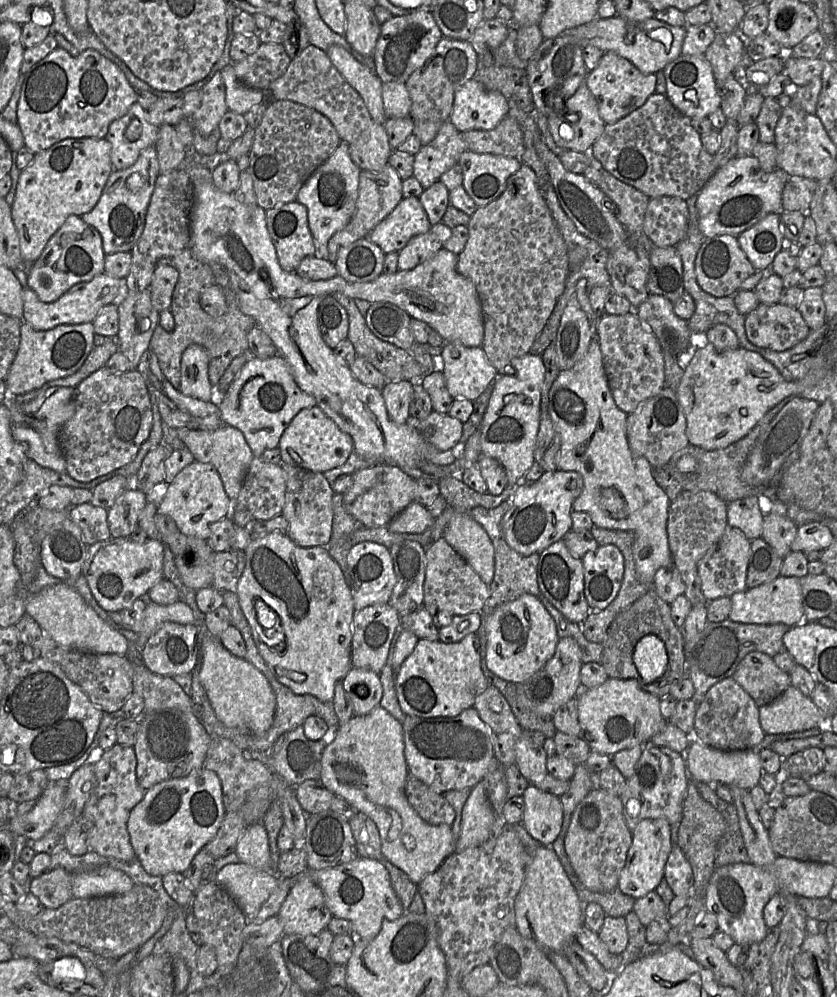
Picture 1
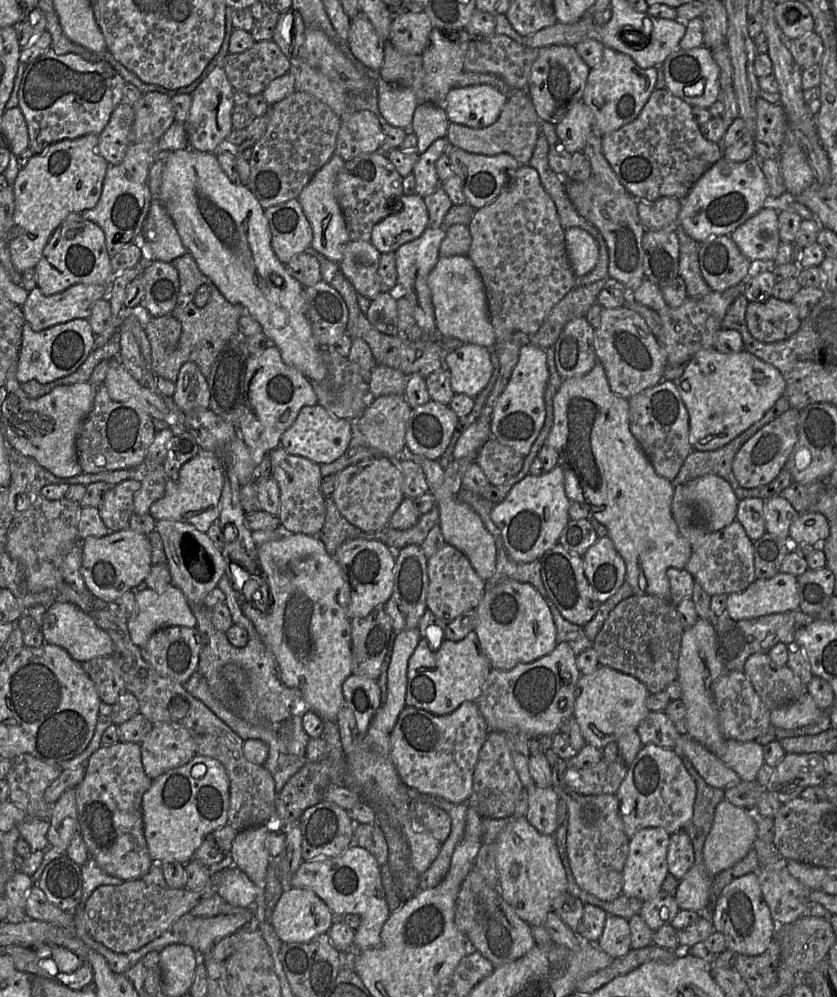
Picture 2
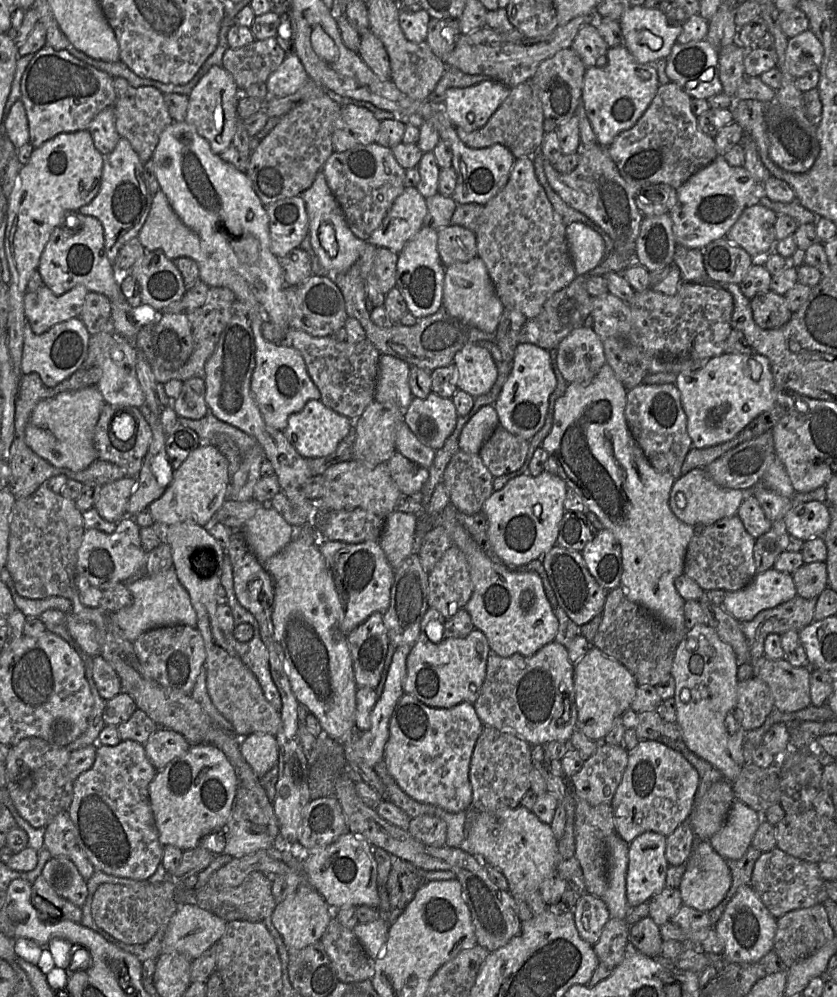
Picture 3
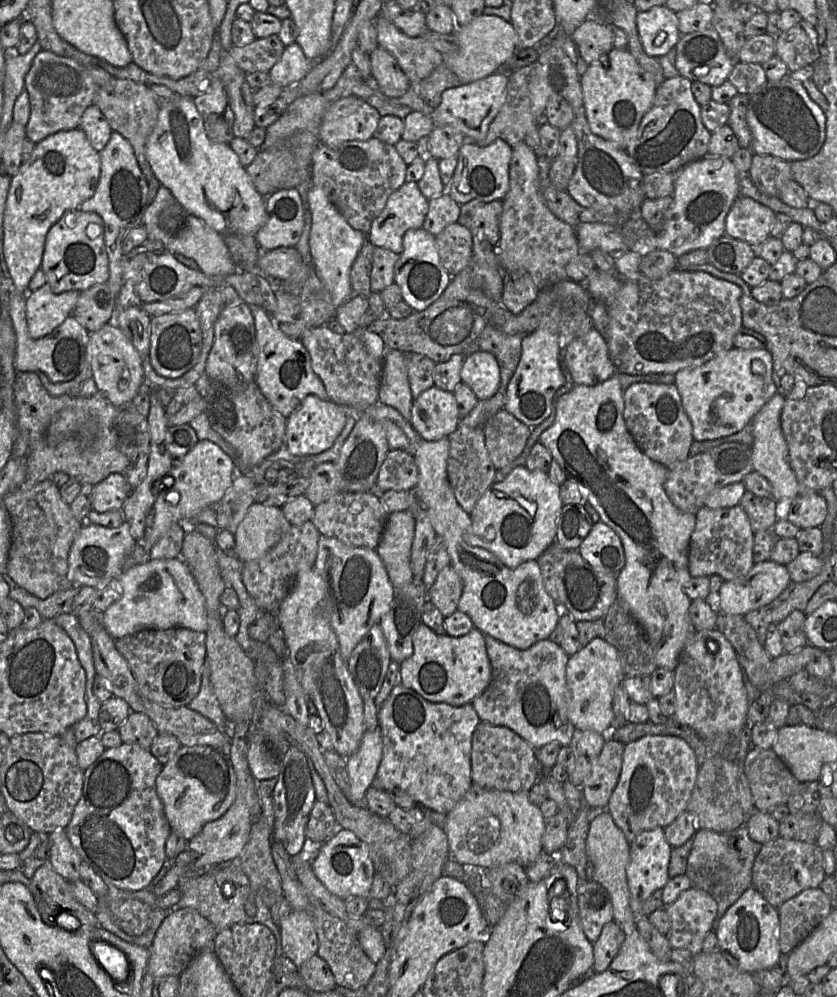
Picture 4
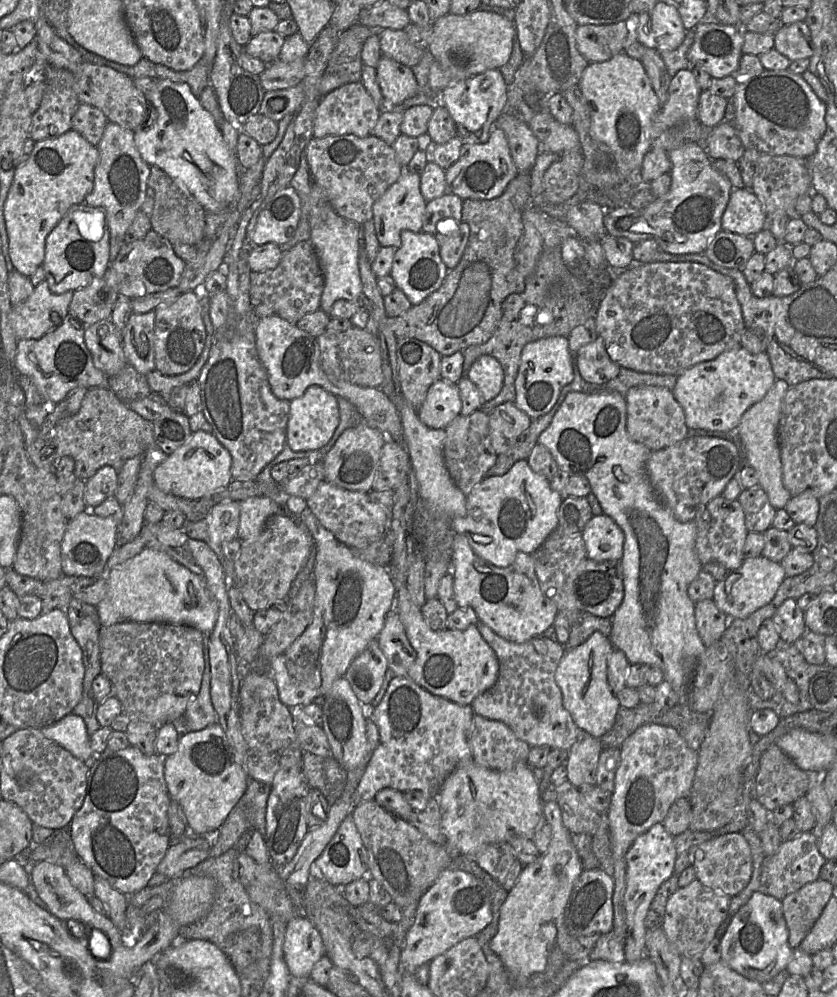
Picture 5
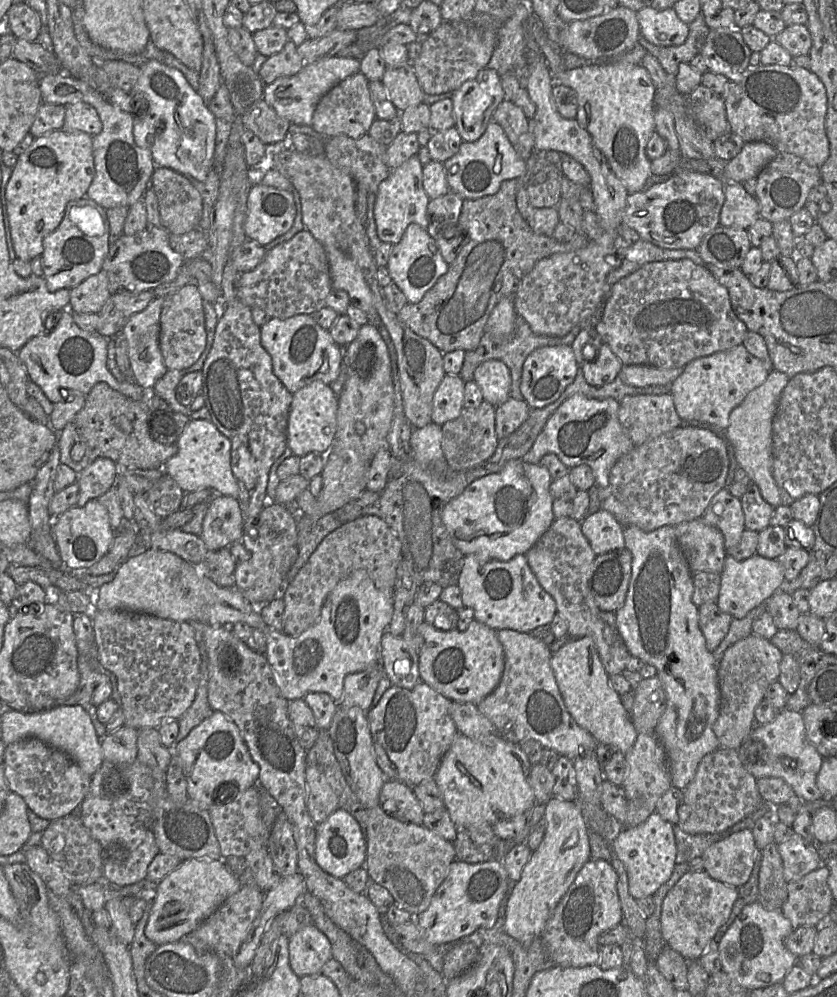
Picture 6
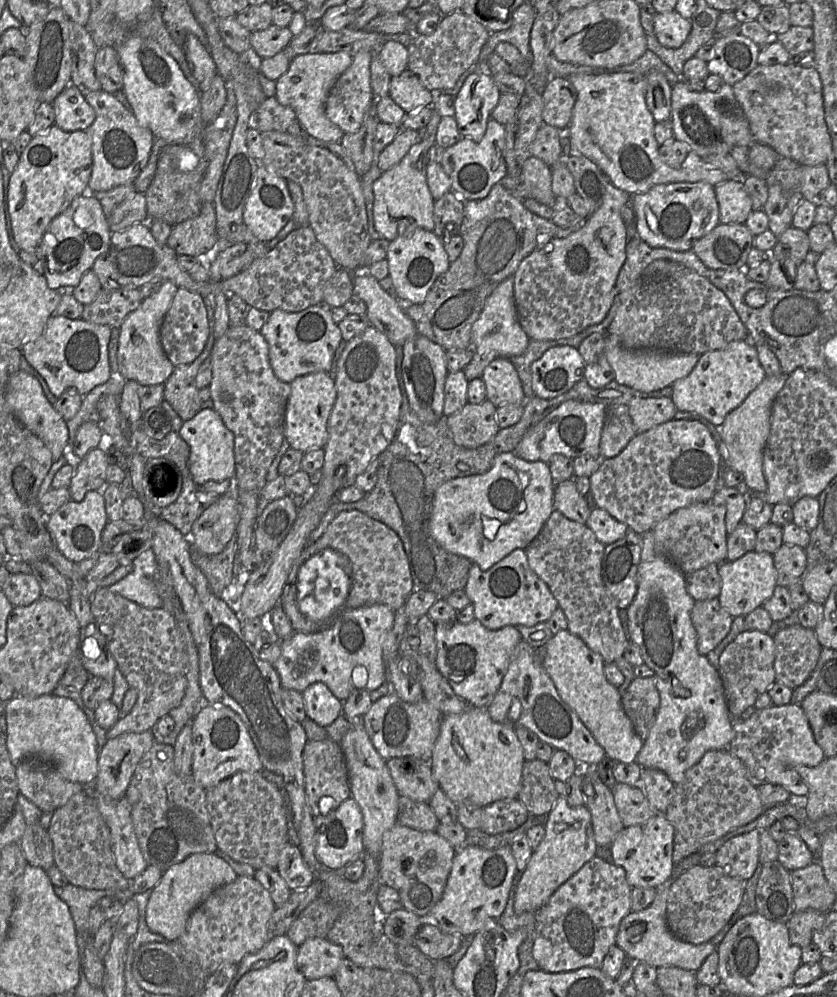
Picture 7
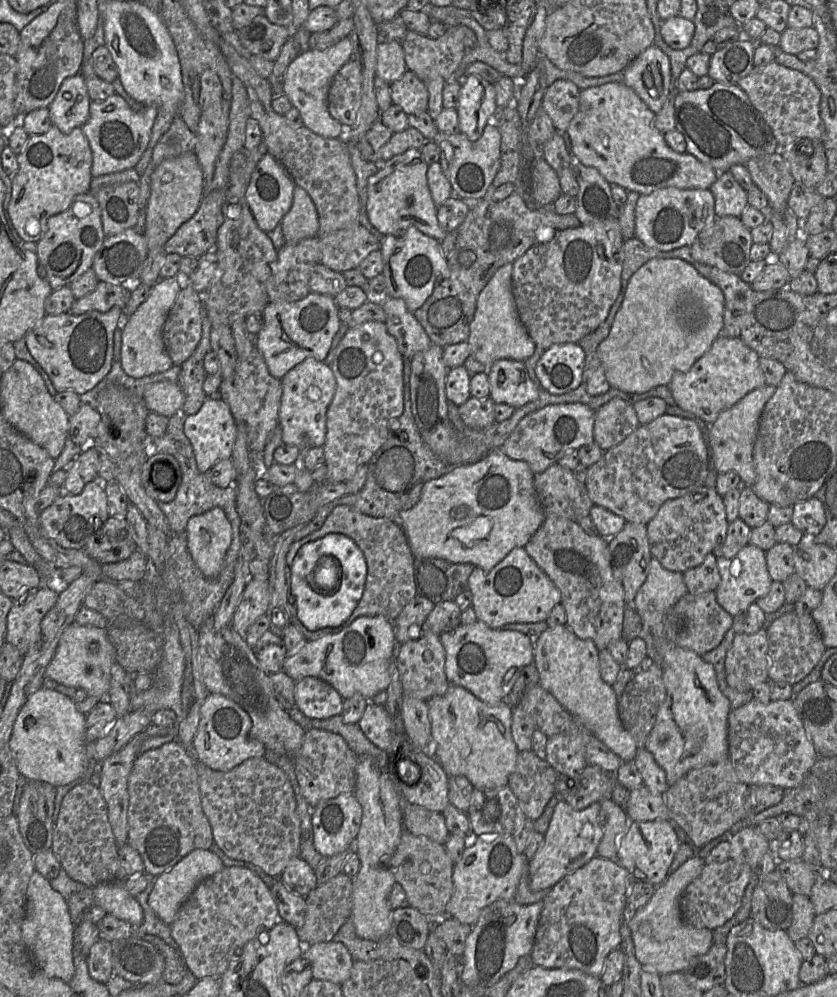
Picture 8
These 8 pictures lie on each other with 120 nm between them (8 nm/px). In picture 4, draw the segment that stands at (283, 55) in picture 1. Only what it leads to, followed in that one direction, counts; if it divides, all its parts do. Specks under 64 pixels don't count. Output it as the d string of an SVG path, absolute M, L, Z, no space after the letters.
M273 34L264 38L256 38L245 46L232 46L228 52L245 73L269 73L282 56L285 47L279 36Z

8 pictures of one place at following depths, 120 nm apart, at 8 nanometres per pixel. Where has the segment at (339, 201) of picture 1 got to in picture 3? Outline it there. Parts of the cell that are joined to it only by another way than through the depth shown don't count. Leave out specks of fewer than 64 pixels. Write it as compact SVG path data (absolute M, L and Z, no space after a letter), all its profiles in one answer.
M321 170L316 174L312 185L300 196L305 203L309 220L310 244L320 266L327 272L326 277L345 272L359 260L367 241L357 238L349 229L342 209L331 193Z

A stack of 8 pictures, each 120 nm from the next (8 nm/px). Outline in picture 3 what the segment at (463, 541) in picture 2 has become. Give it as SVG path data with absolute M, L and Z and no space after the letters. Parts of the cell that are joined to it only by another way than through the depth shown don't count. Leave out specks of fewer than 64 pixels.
M404 421L396 432L395 449L410 461L426 469L430 468L435 458L435 450L423 445Z

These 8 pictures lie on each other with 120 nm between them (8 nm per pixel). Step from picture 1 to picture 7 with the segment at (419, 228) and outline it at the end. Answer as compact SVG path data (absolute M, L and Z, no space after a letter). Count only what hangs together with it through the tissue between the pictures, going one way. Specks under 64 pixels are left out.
M433 110L430 122L422 134L422 140L411 147L404 158L389 170L383 172L373 183L374 227L381 238L391 242L417 228L433 232L434 199L426 182L426 154L435 145L437 129L441 116Z

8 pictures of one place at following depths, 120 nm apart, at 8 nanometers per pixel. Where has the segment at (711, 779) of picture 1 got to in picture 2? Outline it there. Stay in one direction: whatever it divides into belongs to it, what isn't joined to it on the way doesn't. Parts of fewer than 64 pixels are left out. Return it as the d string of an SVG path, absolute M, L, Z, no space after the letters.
M726 740L725 753L719 759L742 781L754 781L764 764L763 746L755 741Z

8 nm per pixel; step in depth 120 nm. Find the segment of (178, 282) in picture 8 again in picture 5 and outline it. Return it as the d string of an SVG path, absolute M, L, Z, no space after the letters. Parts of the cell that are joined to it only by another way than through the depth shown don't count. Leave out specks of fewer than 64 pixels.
M155 311L132 313L122 333L128 363L143 375L155 370Z

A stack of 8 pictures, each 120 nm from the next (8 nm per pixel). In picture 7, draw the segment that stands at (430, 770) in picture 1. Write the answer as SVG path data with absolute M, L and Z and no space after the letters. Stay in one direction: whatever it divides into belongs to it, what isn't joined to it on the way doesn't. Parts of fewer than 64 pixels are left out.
M395 692L373 702L361 722L377 752L384 760L415 757L431 761L433 748L439 736L443 713L426 700L408 703Z

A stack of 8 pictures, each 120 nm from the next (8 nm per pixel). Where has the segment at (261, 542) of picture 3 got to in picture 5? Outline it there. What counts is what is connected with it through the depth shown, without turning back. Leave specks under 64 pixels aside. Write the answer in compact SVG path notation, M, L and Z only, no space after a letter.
M254 496L240 501L240 520L237 539L255 541L264 529L267 519L281 511L281 506L266 496Z

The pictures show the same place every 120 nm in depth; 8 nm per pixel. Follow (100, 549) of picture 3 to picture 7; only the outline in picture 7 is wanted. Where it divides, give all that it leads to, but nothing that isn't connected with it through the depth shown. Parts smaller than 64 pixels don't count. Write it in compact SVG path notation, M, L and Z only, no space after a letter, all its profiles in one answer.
M91 490L87 492L82 501L76 502L70 499L48 516L47 529L55 546L63 556L73 563L79 563L100 553L101 535L107 522L108 517L102 491Z

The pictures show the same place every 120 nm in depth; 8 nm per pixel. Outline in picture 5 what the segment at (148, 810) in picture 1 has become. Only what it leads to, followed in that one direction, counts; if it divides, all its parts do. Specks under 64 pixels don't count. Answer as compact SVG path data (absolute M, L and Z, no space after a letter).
M214 723L202 730L181 734L176 752L164 760L164 779L170 801L176 801L181 806L190 833L196 836L211 836L222 826L231 810L244 795L250 778L245 768L235 761L222 727L219 723Z

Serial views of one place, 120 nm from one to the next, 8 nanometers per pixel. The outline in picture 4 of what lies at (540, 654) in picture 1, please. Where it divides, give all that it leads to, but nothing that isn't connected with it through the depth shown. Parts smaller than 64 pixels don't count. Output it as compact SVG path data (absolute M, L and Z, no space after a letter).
M447 437L437 441L421 439L413 458L418 468L416 496L428 513L436 535L444 539L451 565L463 583L457 609L467 614L474 627L484 635L526 650L538 641L549 638L562 615L560 608L547 593L536 560L528 560L510 569L488 550L465 541L464 533L471 524L471 518L458 504L448 481L448 454Z

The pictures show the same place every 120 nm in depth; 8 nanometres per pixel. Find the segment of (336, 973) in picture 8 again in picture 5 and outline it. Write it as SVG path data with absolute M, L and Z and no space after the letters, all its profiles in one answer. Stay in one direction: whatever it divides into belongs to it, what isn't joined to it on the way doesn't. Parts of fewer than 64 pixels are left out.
M304 915L287 922L283 954L291 976L296 978L309 978L313 966L325 955L320 932Z

